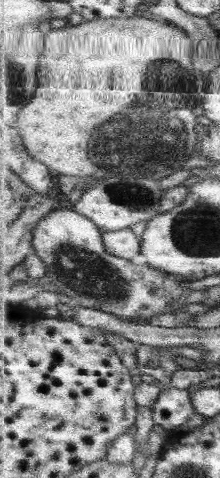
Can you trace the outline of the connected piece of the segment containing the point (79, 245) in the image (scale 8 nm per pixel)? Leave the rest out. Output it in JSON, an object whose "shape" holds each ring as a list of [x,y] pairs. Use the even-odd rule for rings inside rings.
{"shape":[[[75,208],[55,209],[42,219],[33,230],[34,253],[46,264],[47,278],[71,299],[71,304],[96,308],[131,322],[146,321],[186,305],[177,301],[189,290],[185,281],[171,280],[142,259],[132,261],[107,252],[102,230]]]}

